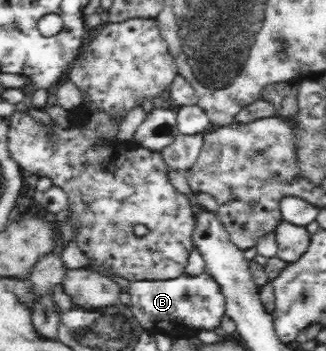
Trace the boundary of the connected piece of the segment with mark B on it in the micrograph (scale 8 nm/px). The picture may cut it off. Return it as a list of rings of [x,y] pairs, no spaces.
[[[207,272],[199,276],[183,273],[170,281],[135,281],[127,288],[131,294],[130,309],[144,330],[166,334],[183,328],[197,331],[215,330],[226,317],[224,294],[215,279]]]

